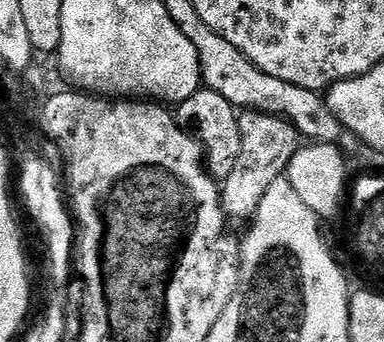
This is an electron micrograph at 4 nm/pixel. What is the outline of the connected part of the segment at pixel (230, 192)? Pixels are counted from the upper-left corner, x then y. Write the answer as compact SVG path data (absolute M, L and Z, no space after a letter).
M245 111L237 118L239 123L239 139L241 154L239 163L235 163L235 171L223 179L221 185L221 205L225 208L225 216L230 222L252 222L259 211L259 203L263 203L263 195L271 187L271 183L282 180L286 176L291 159L299 148L299 134L296 127L283 117Z

